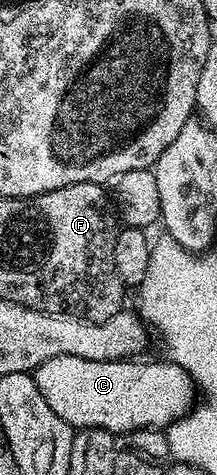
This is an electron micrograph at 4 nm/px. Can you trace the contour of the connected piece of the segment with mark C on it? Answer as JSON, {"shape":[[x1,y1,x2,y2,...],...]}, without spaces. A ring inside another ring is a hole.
{"shape":[[64,354,62,357,52,357,49,361,44,361,36,367,32,376,50,409,53,409,62,421,70,424,73,430,102,428,112,434,121,435,126,432,166,429,192,410,198,397,198,388,188,371,176,363,167,359,150,363,140,362,144,361,88,361,86,358]]}

